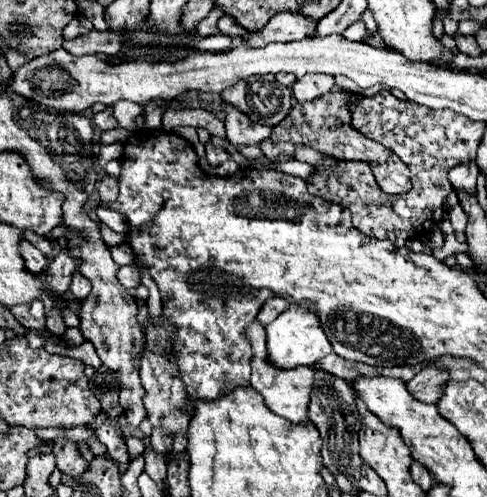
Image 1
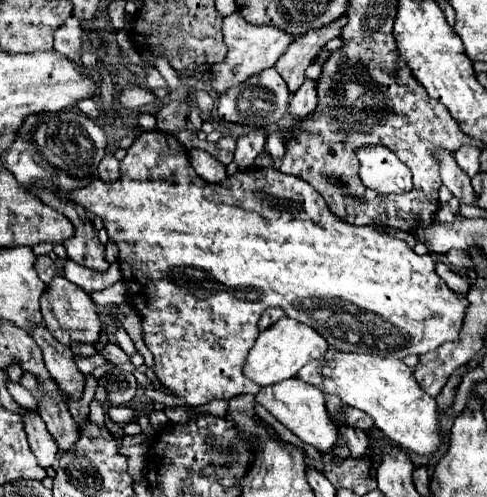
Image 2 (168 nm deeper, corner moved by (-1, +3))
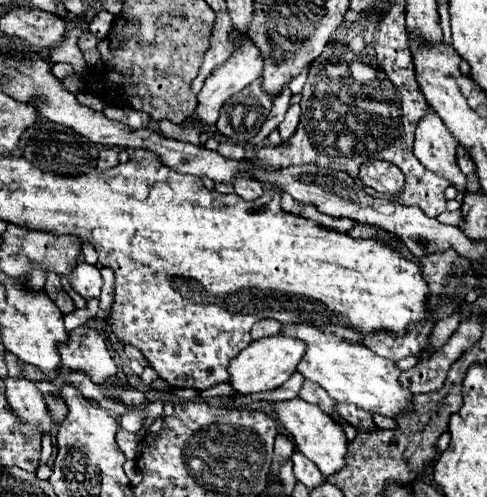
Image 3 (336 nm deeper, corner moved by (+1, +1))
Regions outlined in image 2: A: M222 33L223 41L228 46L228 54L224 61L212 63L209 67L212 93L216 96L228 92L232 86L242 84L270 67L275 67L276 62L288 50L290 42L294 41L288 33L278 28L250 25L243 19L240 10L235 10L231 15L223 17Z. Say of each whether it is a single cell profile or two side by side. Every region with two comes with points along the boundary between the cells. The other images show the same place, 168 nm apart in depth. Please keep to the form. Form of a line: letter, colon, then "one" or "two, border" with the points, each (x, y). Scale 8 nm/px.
A: one

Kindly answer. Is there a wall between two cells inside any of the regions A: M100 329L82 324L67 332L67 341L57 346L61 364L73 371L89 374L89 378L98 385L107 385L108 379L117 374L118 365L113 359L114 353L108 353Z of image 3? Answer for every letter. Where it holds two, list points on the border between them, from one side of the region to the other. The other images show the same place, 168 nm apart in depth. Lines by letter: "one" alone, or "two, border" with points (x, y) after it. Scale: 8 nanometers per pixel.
A: one

